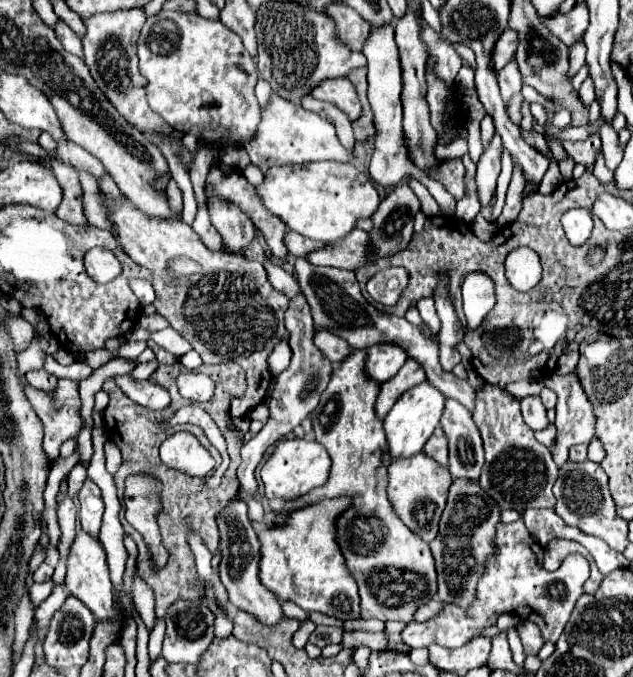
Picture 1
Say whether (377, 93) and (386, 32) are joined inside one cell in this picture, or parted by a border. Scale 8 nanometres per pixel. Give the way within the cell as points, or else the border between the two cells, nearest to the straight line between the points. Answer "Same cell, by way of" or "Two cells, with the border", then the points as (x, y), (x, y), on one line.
Same cell, by way of (381, 63)

